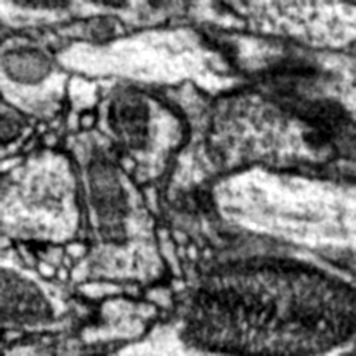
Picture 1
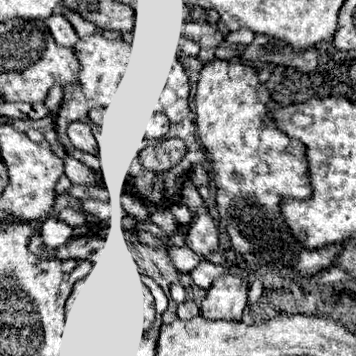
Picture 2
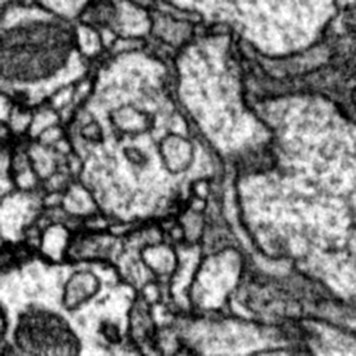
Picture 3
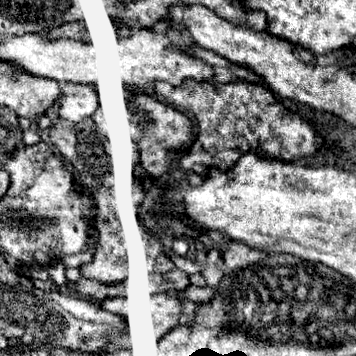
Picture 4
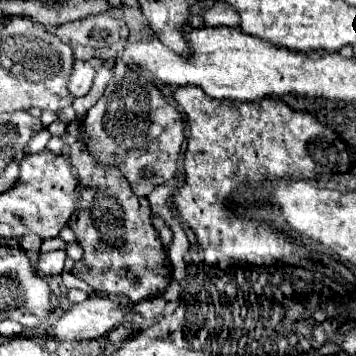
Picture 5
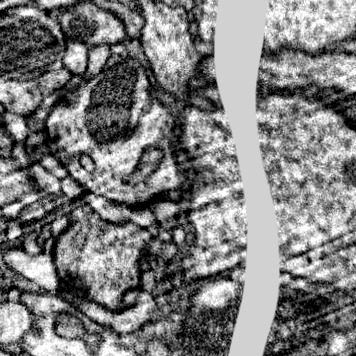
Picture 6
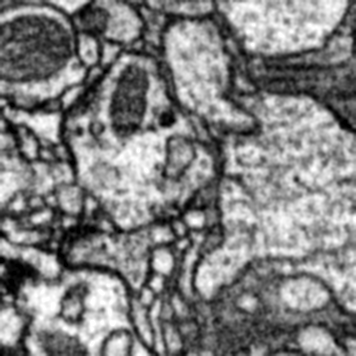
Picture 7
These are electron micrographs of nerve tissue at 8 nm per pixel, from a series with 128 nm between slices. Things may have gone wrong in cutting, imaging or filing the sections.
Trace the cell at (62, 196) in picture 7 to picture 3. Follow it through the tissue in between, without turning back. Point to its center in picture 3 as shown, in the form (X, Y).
(78, 201)

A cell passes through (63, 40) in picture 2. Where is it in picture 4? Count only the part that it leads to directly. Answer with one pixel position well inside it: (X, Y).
(78, 101)

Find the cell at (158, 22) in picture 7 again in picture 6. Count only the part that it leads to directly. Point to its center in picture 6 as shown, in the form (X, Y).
(133, 20)

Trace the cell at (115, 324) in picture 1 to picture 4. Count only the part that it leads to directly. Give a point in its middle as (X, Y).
(164, 313)

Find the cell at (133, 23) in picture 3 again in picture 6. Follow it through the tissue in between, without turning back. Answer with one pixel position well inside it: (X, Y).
(87, 23)

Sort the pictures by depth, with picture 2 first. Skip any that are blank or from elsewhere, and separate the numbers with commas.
2, 3, 7, 6, 5, 1, 4

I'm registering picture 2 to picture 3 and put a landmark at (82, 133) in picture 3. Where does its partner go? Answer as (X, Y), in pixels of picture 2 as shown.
(62, 130)

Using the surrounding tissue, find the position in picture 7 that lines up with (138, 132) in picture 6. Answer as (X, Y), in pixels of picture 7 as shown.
(161, 134)

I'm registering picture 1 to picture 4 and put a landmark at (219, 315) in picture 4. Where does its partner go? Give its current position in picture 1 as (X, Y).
(208, 317)

